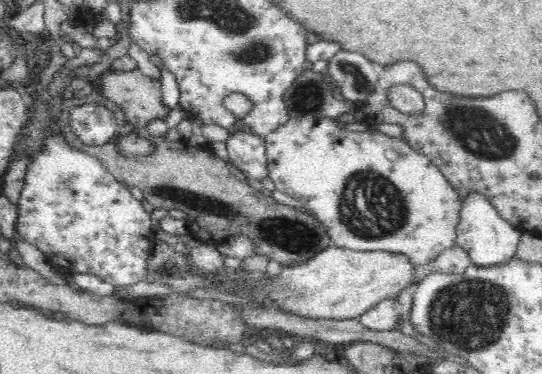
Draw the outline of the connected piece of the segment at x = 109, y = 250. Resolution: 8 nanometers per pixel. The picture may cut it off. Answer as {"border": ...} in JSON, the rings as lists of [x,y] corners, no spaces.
{"border":[[[60,126],[53,130],[45,129],[41,144],[30,158],[25,186],[16,203],[16,238],[34,245],[52,267],[62,269],[67,275],[90,274],[115,287],[146,282],[156,239],[150,214],[142,208],[140,200],[134,198],[124,184],[114,179],[96,155],[88,155],[72,147]]]}

